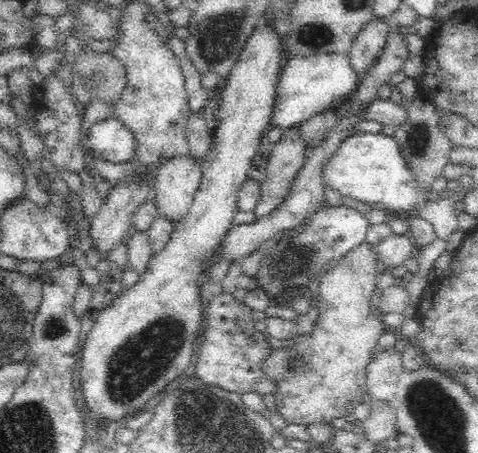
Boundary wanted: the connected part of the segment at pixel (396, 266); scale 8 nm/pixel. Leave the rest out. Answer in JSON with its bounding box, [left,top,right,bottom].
[377,234,418,275]

